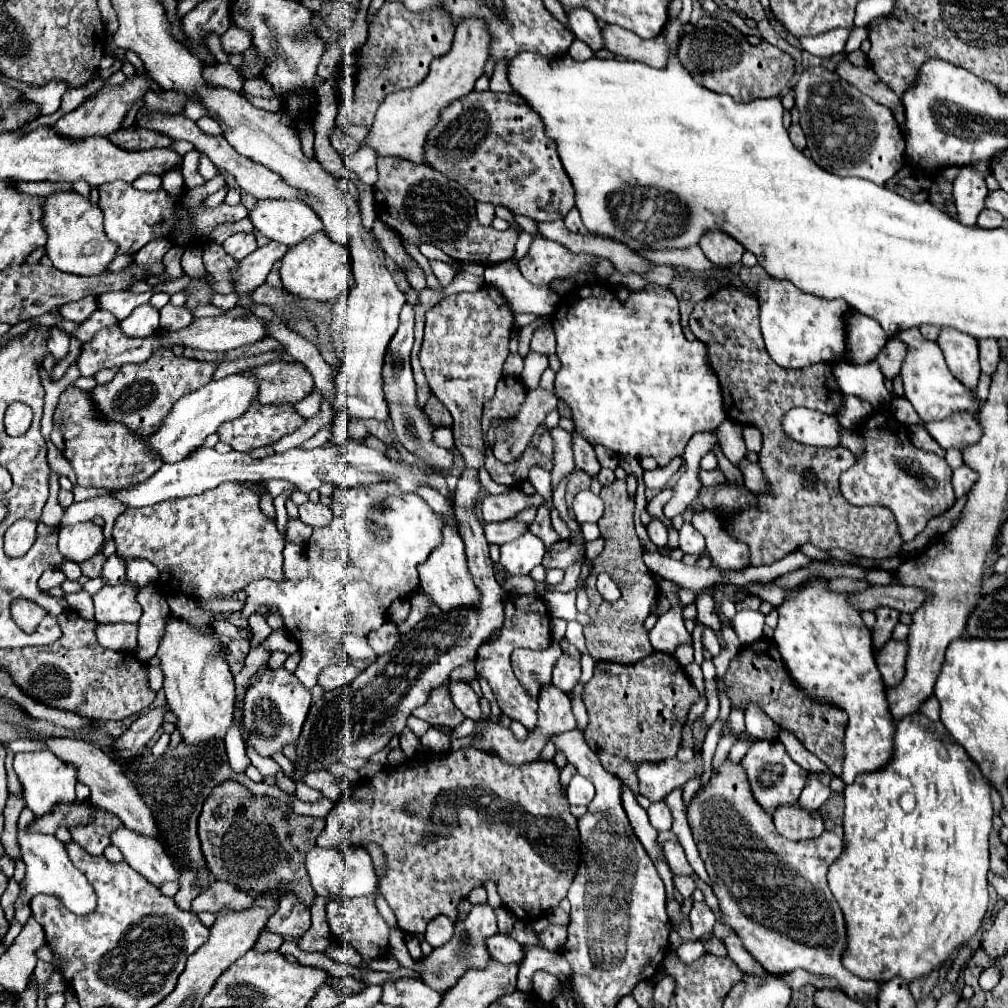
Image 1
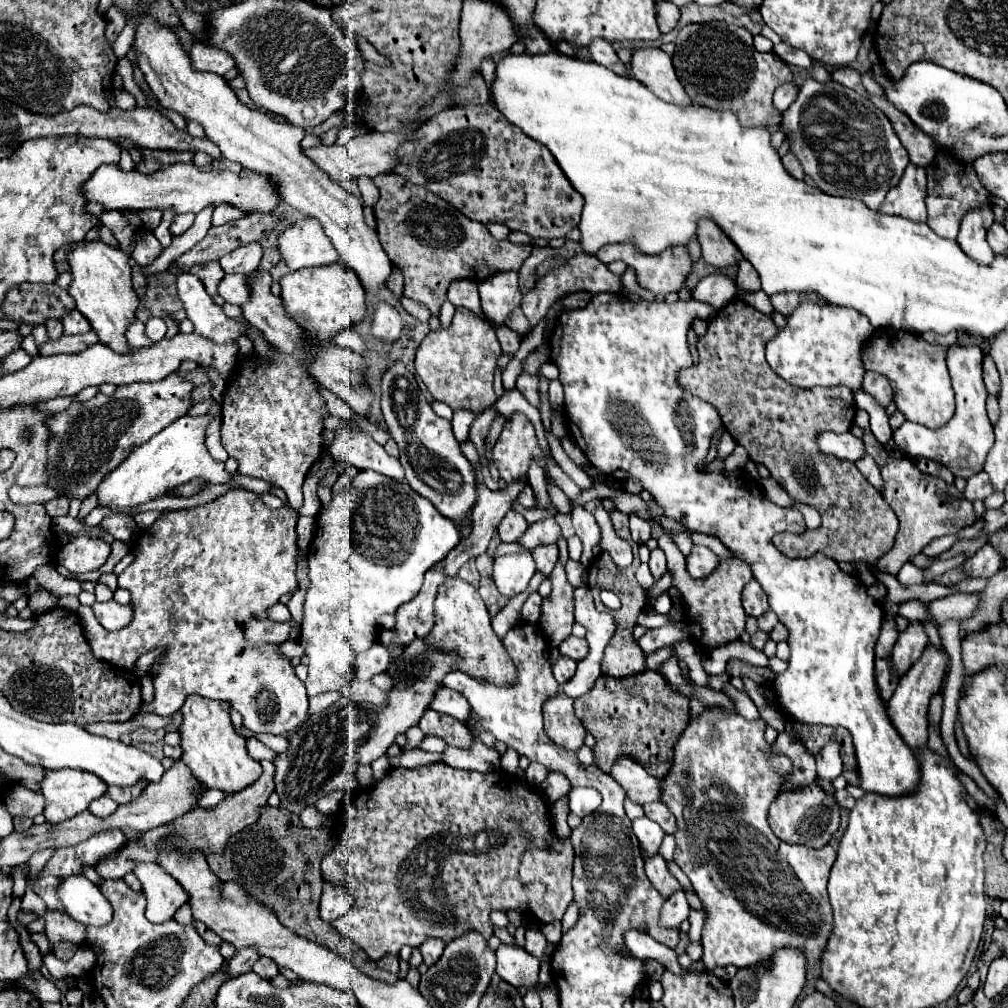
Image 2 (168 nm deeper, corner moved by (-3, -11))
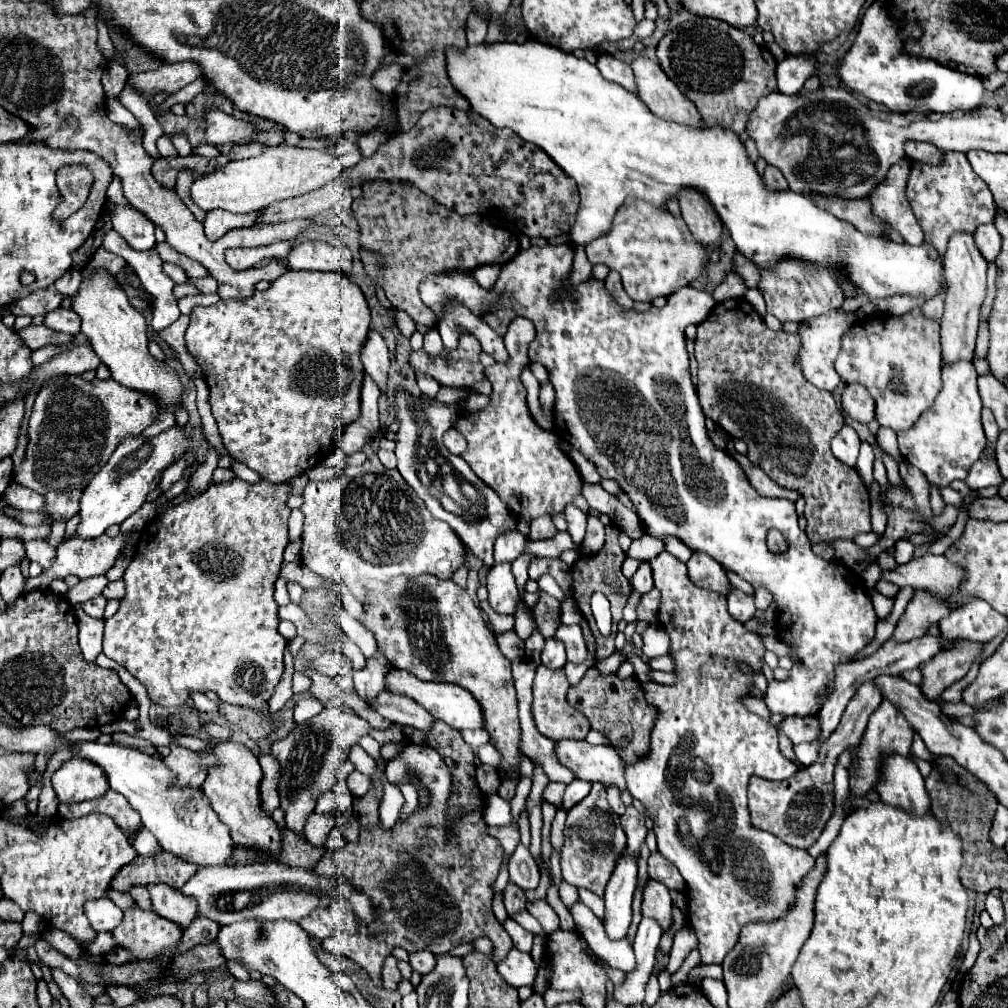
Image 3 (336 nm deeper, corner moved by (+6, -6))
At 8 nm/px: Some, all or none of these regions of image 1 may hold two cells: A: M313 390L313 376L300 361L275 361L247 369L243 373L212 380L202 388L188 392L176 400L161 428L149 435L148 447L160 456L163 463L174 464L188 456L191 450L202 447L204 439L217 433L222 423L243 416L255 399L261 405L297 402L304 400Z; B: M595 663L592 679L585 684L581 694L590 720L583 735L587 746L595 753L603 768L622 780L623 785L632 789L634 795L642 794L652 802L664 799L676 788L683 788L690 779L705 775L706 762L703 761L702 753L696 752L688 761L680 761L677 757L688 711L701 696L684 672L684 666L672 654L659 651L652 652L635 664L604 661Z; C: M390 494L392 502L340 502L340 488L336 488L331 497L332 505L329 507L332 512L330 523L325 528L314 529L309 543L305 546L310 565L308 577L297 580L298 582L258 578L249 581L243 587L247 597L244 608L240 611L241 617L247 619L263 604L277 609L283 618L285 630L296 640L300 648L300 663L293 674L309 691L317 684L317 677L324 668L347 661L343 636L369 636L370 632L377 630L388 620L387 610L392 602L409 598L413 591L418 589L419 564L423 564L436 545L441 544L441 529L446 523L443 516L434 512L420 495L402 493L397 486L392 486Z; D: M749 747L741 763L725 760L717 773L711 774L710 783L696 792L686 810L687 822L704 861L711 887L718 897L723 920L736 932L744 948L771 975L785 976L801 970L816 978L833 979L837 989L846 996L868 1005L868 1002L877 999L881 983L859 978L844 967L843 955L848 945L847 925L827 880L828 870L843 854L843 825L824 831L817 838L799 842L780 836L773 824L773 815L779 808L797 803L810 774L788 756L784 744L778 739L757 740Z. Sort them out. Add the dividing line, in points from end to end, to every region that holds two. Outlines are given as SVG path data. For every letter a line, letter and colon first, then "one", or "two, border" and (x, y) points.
A: two, border (246, 372), (252, 374), (258, 380), (257, 398)
B: two, border (676, 757), (644, 762), (636, 770), (639, 792)
C: one
D: two, border (741, 763), (740, 766), (747, 779), (748, 789), (752, 797), (760, 807), (772, 815)

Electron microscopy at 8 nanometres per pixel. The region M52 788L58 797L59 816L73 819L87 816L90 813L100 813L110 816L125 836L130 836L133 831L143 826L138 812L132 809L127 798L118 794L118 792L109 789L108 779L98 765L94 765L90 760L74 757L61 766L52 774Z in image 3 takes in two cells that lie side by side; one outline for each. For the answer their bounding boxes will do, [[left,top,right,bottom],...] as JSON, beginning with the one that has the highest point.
[[51,757,110,805],[58,791,143,836]]

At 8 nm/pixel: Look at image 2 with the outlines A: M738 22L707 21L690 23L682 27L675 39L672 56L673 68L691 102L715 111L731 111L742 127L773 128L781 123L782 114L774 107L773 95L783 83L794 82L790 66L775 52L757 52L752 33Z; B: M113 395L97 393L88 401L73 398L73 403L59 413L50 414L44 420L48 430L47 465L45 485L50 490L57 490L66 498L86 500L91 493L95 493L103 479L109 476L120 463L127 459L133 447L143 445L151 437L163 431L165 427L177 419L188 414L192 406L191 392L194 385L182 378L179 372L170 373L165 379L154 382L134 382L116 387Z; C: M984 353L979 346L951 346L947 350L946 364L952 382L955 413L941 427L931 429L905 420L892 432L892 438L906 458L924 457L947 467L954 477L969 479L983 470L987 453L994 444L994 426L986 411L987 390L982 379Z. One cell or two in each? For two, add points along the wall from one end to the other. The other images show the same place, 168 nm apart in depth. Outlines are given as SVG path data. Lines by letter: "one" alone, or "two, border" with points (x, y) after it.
A: one
B: one
C: one

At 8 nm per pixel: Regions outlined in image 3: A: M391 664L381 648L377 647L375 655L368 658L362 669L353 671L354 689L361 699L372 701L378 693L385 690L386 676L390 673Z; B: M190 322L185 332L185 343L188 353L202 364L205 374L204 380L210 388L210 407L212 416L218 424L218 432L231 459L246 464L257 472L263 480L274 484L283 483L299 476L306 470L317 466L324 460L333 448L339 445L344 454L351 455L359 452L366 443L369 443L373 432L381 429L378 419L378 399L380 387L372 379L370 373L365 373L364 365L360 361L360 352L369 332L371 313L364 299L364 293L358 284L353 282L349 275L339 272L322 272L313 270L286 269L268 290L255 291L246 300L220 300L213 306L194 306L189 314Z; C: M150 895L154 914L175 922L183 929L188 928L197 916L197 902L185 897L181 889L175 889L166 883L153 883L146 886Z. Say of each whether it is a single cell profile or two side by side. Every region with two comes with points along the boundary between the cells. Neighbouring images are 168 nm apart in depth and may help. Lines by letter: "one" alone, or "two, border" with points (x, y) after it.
A: one
B: two, border (365, 373), (361, 377), (358, 415), (340, 433), (339, 444)
C: one

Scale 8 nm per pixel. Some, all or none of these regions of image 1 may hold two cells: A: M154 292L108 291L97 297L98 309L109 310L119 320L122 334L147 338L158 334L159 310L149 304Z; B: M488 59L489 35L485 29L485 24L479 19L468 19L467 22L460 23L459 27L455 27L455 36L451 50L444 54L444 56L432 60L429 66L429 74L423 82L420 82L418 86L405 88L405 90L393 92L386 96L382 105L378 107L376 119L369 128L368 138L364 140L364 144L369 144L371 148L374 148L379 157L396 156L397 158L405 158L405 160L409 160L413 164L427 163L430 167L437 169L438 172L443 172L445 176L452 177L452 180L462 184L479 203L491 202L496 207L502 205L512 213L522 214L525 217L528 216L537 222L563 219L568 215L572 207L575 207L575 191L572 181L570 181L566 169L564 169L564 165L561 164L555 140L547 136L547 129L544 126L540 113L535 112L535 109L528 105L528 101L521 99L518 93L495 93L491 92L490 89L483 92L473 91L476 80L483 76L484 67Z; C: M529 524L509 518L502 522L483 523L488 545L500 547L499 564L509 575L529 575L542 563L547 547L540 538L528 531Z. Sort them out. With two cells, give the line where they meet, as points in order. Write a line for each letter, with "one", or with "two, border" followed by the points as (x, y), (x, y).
A: two, border (148, 303), (139, 305), (119, 321)
B: two, border (473, 91), (454, 99), (440, 112), (438, 122), (426, 138), (427, 162)
C: two, border (527, 531), (505, 541), (499, 546)

